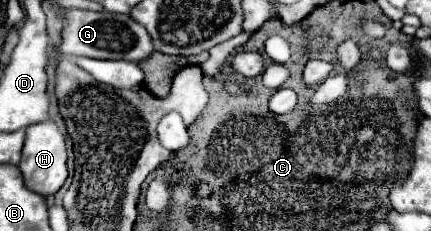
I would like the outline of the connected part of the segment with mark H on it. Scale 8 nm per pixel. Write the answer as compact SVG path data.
M47 119L43 123L35 123L27 127L27 139L23 147L23 159L19 165L25 185L41 195L53 195L61 189L61 185L67 179L67 145L65 135L59 131L55 121Z

